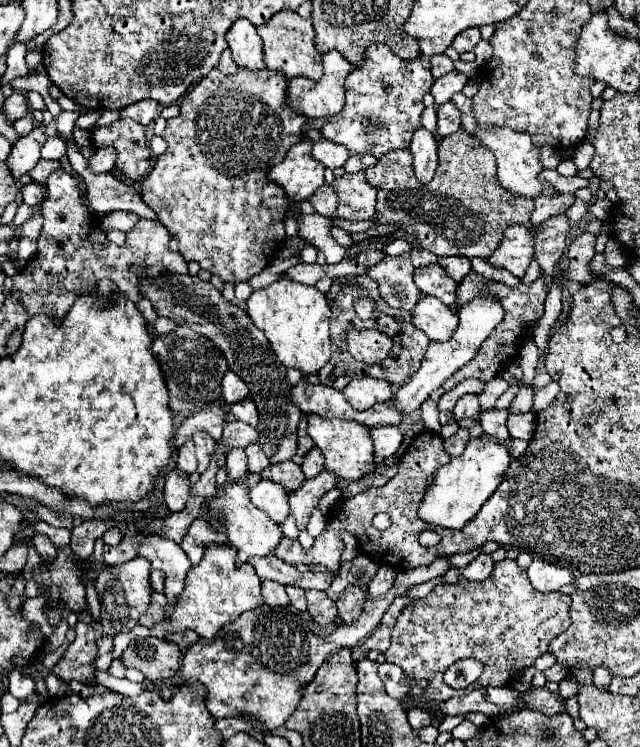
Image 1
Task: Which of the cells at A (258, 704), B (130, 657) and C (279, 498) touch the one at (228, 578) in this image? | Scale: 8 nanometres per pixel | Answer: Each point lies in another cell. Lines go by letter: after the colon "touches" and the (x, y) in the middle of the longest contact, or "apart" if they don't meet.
A: touches (231, 621)
B: touches (140, 637)
C: apart

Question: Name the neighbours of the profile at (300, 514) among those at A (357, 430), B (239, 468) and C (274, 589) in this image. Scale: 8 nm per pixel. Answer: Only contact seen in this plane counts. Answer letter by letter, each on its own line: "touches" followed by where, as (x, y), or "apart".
A: touches (333, 471)
B: apart
C: apart

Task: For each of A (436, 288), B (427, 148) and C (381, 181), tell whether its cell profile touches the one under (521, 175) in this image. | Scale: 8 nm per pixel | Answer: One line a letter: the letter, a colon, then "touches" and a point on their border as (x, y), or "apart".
A: apart
B: apart
C: touches (496, 174)

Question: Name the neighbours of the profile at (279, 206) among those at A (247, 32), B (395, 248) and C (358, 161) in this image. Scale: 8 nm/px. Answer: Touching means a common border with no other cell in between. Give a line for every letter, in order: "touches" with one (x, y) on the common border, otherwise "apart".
A: touches (251, 69)
B: apart
C: apart

